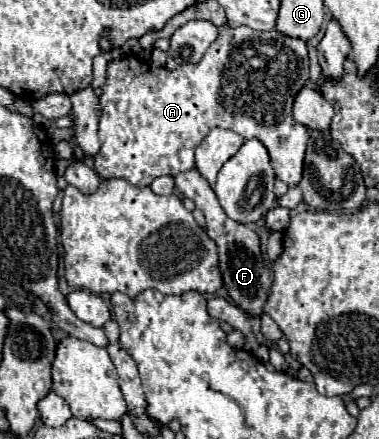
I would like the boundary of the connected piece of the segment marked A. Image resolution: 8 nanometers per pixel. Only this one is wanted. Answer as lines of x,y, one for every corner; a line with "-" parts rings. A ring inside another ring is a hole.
248,26
220,28
218,38
210,44
204,58
196,64
182,64
176,70
152,68
150,62
142,62
136,56
124,56
118,62
108,64
106,84
102,86
102,116
100,116
100,152
94,156
94,170
100,178
126,178
134,186
150,186
158,176
176,176
194,168
194,150
204,140
210,128
226,128
238,132
246,140
260,140
272,160
276,178
294,186
302,178
304,152
308,144
308,128
294,122
292,106
298,90
306,86
310,78
306,42
290,38
278,30
250,30

